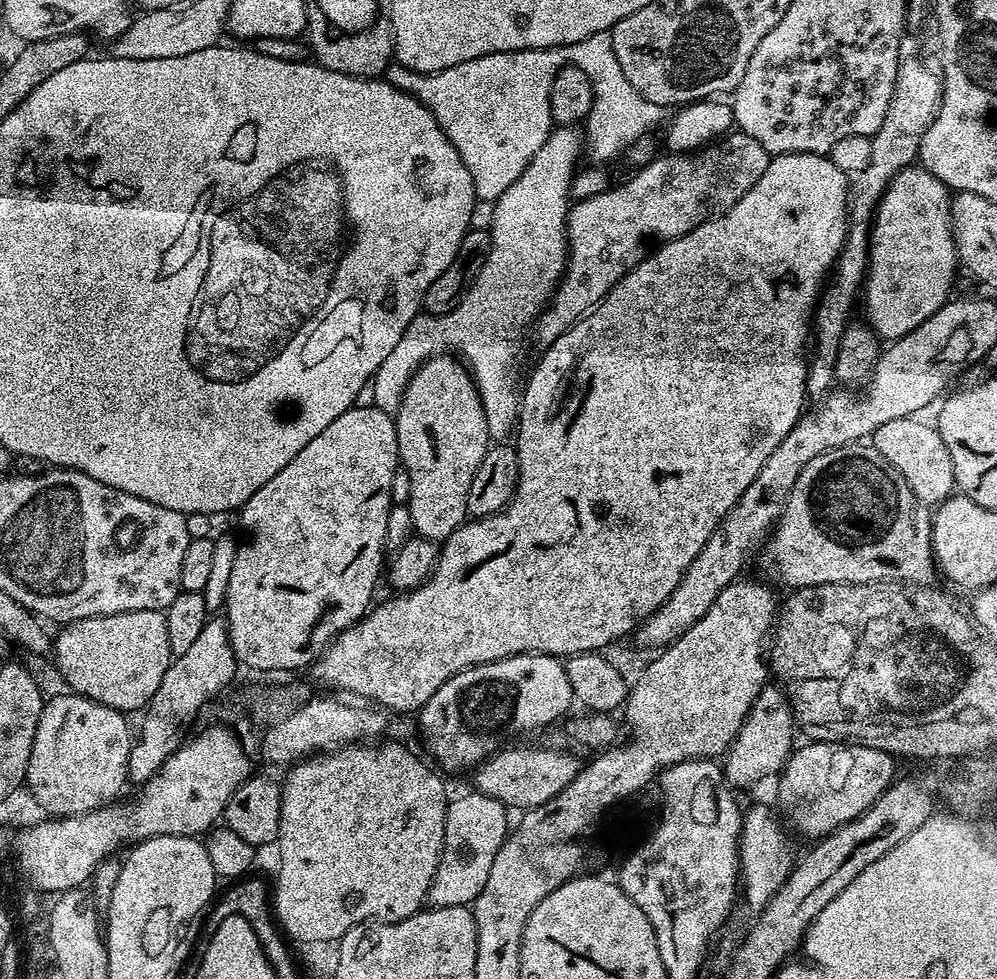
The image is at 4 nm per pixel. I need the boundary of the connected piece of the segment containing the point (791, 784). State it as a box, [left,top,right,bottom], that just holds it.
[776,743,897,837]

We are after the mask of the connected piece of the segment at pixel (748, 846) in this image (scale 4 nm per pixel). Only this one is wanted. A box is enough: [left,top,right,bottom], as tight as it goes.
[738,804,794,914]

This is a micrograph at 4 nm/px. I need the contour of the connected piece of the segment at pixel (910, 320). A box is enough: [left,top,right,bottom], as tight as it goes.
[862,166,958,342]

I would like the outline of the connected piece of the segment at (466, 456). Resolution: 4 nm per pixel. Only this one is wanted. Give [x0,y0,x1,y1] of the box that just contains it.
[394,354,490,542]

